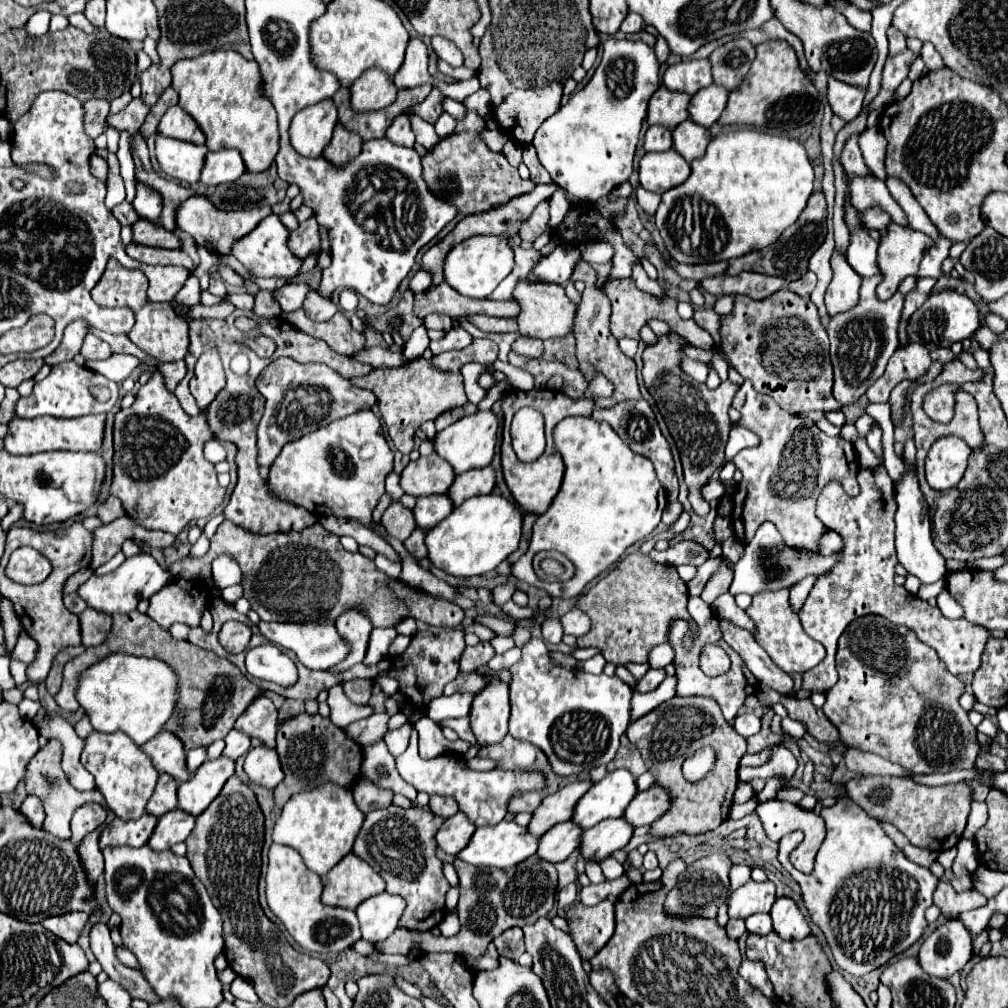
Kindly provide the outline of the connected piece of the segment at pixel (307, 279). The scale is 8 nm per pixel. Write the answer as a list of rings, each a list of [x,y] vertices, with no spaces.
[[[315,265],[311,271],[307,271],[305,275],[297,275],[297,277],[293,277],[293,279],[289,279],[289,283],[305,283],[309,289],[317,289],[319,287],[319,281],[321,281],[321,267],[319,265]]]

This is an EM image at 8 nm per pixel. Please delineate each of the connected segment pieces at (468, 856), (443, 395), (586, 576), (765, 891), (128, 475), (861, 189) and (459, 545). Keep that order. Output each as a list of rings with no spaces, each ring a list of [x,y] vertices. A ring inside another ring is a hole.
[[[501,821],[493,827],[477,827],[469,845],[457,853],[461,861],[467,861],[471,865],[483,865],[483,867],[497,867],[497,869],[509,869],[525,861],[537,851],[537,837],[533,837],[525,827],[517,825],[515,821]]]
[[[475,339],[469,347],[465,347],[461,351],[439,353],[439,355],[433,355],[431,359],[417,357],[399,369],[375,369],[371,375],[351,377],[349,381],[361,389],[369,389],[375,393],[377,405],[381,409],[383,421],[389,431],[389,437],[393,439],[395,447],[401,453],[409,455],[415,447],[415,431],[425,421],[433,421],[447,409],[465,405],[467,397],[463,391],[461,367],[471,361],[489,365],[495,359],[497,359],[497,345],[489,339]],[[397,411],[405,411],[405,413],[397,413]]]
[[[567,417],[553,429],[553,441],[565,463],[563,483],[551,507],[535,521],[529,549],[511,565],[511,575],[517,581],[545,589],[551,597],[577,597],[585,585],[613,565],[627,547],[643,541],[657,527],[661,521],[661,485],[653,463],[633,453],[607,423],[589,417]],[[545,549],[563,553],[575,565],[575,575],[567,583],[545,587],[543,581],[537,581],[531,561],[535,553]]]
[[[749,881],[747,885],[731,891],[727,901],[729,919],[747,919],[753,913],[771,911],[775,903],[775,885],[771,881]]]
[[[155,373],[147,385],[137,391],[135,403],[129,409],[121,409],[115,415],[113,425],[113,481],[109,493],[123,501],[123,509],[127,517],[131,517],[137,525],[149,531],[167,531],[179,535],[193,521],[209,517],[215,507],[221,505],[225,497],[225,489],[217,483],[217,473],[213,463],[203,457],[203,443],[213,439],[205,417],[191,417],[177,405],[177,397],[169,393],[163,385],[163,377]]]
[[[855,175],[851,179],[851,205],[861,211],[871,209],[871,207],[881,207],[893,217],[895,223],[907,225],[905,213],[897,205],[897,201],[891,197],[885,181],[873,175]]]
[[[489,493],[483,497],[471,497],[471,501],[455,507],[447,519],[427,531],[425,545],[429,549],[429,561],[437,569],[459,579],[487,575],[519,547],[521,519],[523,515],[519,507],[501,495]]]

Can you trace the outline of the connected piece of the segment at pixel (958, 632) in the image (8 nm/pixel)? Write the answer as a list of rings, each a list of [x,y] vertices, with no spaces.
[[[875,467],[875,469],[865,469],[865,477],[859,477],[859,487],[861,493],[857,497],[849,497],[843,489],[839,489],[841,485],[837,483],[835,487],[835,533],[839,533],[845,541],[845,549],[843,549],[843,559],[841,563],[837,563],[831,573],[827,577],[821,577],[805,605],[799,611],[799,619],[803,629],[807,631],[809,637],[813,637],[815,641],[823,643],[823,647],[827,649],[827,657],[813,669],[809,669],[807,673],[803,673],[803,689],[811,691],[811,693],[825,693],[829,691],[835,681],[837,681],[837,669],[835,669],[835,653],[837,653],[837,639],[839,635],[845,631],[845,627],[857,619],[861,613],[875,613],[875,615],[883,615],[885,619],[889,619],[895,625],[905,625],[911,631],[917,633],[917,637],[927,643],[929,647],[933,647],[937,651],[937,655],[945,661],[949,673],[959,675],[959,673],[975,673],[975,669],[981,665],[981,653],[983,647],[987,643],[989,631],[985,631],[983,627],[969,623],[965,619],[947,619],[939,607],[931,607],[927,601],[907,593],[905,595],[905,587],[897,587],[893,577],[895,577],[895,565],[897,561],[897,553],[895,553],[895,489],[893,489],[893,481],[887,475],[885,467]]]

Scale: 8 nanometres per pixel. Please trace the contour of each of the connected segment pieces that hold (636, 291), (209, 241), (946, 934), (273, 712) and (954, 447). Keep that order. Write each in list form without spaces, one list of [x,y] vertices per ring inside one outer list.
[[[615,279],[615,281],[609,281],[607,287],[605,287],[605,293],[611,301],[611,307],[613,307],[613,313],[611,313],[611,333],[615,339],[623,339],[623,337],[631,337],[631,339],[637,339],[641,341],[639,337],[639,329],[647,323],[647,319],[659,319],[659,321],[665,321],[675,333],[679,333],[681,337],[685,337],[693,347],[699,347],[699,349],[707,349],[711,351],[713,349],[713,339],[711,335],[701,329],[693,319],[681,319],[675,311],[677,307],[677,301],[671,299],[671,297],[661,297],[657,299],[655,295],[651,293],[645,293],[641,291],[633,279]]]
[[[193,195],[189,199],[185,199],[179,207],[177,207],[177,229],[187,231],[199,245],[203,245],[209,253],[215,255],[227,255],[231,253],[231,245],[241,239],[243,235],[247,235],[249,231],[253,231],[263,217],[271,215],[271,207],[263,205],[263,209],[249,209],[249,211],[219,211],[215,209],[205,197],[201,195]]]
[[[953,919],[937,927],[923,941],[917,959],[927,975],[949,979],[971,959],[971,935],[957,919]]]
[[[261,695],[247,707],[247,711],[241,717],[238,717],[235,729],[247,733],[251,739],[259,739],[261,745],[267,745],[271,749],[275,747],[277,723],[279,723],[277,707],[269,697]]]
[[[941,437],[933,443],[925,461],[927,483],[935,491],[947,491],[957,485],[967,469],[971,447],[959,437]]]

